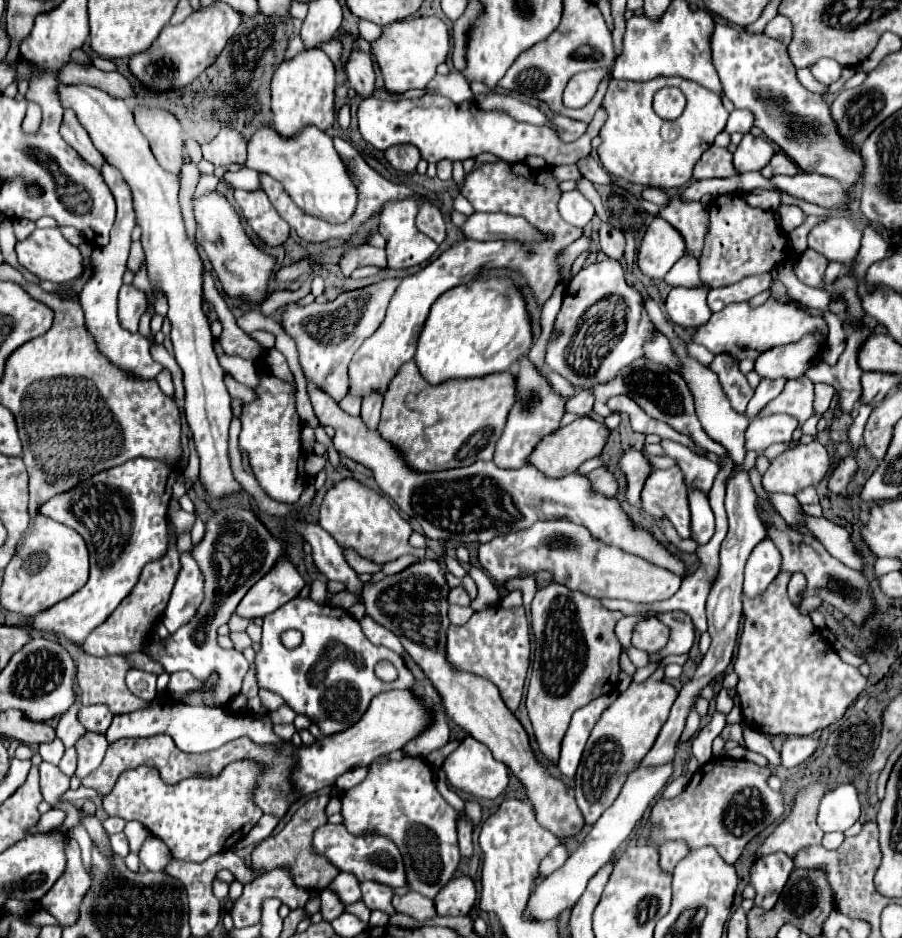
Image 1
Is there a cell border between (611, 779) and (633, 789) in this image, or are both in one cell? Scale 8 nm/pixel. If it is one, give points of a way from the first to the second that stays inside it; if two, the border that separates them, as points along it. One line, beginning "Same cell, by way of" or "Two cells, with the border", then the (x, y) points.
Two cells, with the border (593, 826), (597, 819), (615, 802), (629, 773), (638, 770), (638, 768)

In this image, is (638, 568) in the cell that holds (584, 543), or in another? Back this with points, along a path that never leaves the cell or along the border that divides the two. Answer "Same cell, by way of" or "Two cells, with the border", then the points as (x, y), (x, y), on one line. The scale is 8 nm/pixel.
Same cell, by way of (603, 548)

